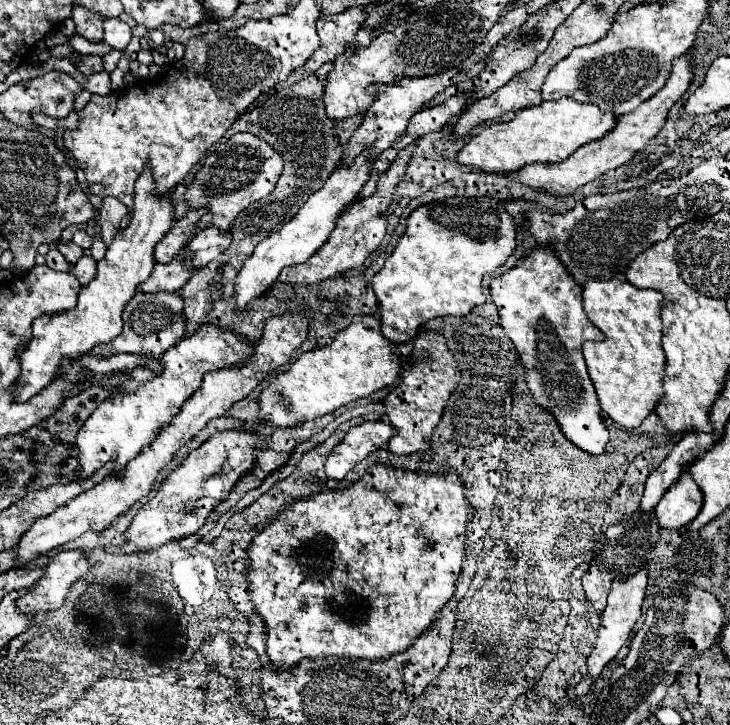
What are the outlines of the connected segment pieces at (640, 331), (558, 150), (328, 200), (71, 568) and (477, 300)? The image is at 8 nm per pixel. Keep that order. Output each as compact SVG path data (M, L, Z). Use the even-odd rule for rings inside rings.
M589 280L583 286L583 306L587 308L589 320L605 334L601 342L585 342L583 356L587 362L589 376L593 380L599 404L603 412L623 428L637 428L645 420L645 416L655 410L659 398L663 396L663 370L665 370L665 354L661 348L661 306L663 294L651 288L637 288L627 280Z
M573 98L541 102L539 106L517 110L509 122L483 128L457 152L457 162L475 166L483 172L517 172L533 162L563 162L579 146L605 136L615 126L615 114L601 112L595 104L581 104Z
M365 150L355 158L351 166L337 166L335 172L327 178L321 190L317 190L299 210L299 214L289 220L279 232L273 232L267 240L259 242L255 246L255 252L245 260L243 268L237 272L235 278L235 310L245 310L245 306L265 294L279 278L281 270L287 266L299 266L311 258L313 252L317 252L333 232L333 226L337 218L345 212L347 204L357 198L361 192L363 184L369 180L371 174L371 162L369 162L369 152Z
M63 550L49 558L45 574L21 596L15 600L15 606L21 614L47 612L63 606L63 600L71 584L85 576L89 562L81 550Z
M453 196L441 202L417 206L407 218L407 230L399 238L397 248L387 258L385 266L371 280L375 296L379 300L383 336L393 344L403 344L409 342L415 336L417 328L431 318L469 314L475 306L485 302L481 292L481 278L493 272L499 264L505 264L505 260L511 256L513 250L515 250L513 218L507 214L507 210L499 200Z

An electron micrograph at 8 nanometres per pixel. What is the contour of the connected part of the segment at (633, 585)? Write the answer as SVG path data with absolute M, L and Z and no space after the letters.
M639 570L637 574L629 576L623 582L617 582L617 580L613 582L611 592L609 592L609 598L607 598L607 608L601 614L601 626L599 626L599 636L597 636L595 648L593 648L593 652L587 658L587 676L575 686L575 694L579 698L583 698L585 694L589 694L591 684L599 678L603 666L609 664L617 656L617 652L621 650L621 646L629 638L635 622L641 616L641 604L643 604L643 598L645 598L645 586L647 586L647 570Z

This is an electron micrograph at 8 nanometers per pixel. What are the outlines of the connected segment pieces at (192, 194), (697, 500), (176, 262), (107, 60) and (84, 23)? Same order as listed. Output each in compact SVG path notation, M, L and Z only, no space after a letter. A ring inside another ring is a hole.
M235 134L227 142L215 146L215 150L205 158L205 164L199 168L191 186L185 190L185 200L193 210L209 210L213 216L211 224L225 234L235 216L245 206L273 192L281 170L281 156L267 142L255 138L253 134Z
M687 468L679 480L663 494L661 502L655 506L655 516L661 528L683 528L701 510L703 494L699 486L687 474Z
M181 252L181 254L177 254L169 264L155 264L151 276L149 276L145 282L139 284L139 290L141 290L141 292L175 292L175 290L179 290L179 288L189 280L189 276L191 276L191 270L185 270L185 266L183 266L185 256L189 256L189 254Z
M112 50L103 57L104 70L109 74L117 67L118 61L123 55L124 51Z
M83 6L73 8L73 22L77 26L77 34L83 36L89 42L101 42L103 40L103 18L97 18L97 14L89 14Z

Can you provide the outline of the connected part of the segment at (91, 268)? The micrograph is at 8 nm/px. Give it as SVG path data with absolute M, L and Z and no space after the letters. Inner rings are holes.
M83 256L83 258L79 258L79 262L71 268L71 272L77 276L77 280L85 286L85 284L89 284L91 280L93 280L93 276L95 276L95 260L91 258L91 256Z

